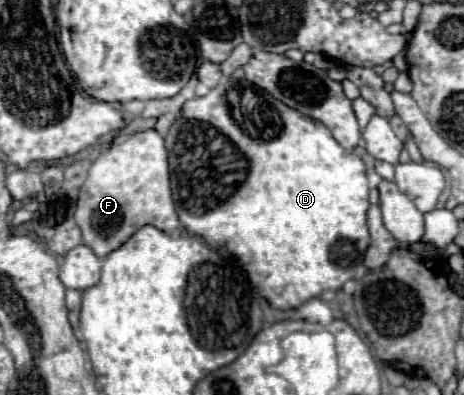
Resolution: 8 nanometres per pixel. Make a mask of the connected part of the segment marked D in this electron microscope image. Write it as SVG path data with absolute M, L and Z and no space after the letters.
M229 81L229 83L219 83L215 89L211 89L205 97L195 97L189 99L181 107L179 119L171 125L167 137L165 137L165 147L169 155L169 171L171 171L171 193L175 201L175 211L179 215L179 221L183 227L193 233L203 237L209 245L219 245L225 247L229 253L237 255L241 261L253 263L257 273L263 275L265 287L259 289L259 293L269 301L271 307L275 309L297 309L309 299L321 297L327 291L337 291L341 285L349 279L355 277L357 269L363 265L363 255L369 247L369 229L367 229L367 219L365 213L369 209L369 181L365 173L365 163L353 155L351 151L343 149L333 137L331 131L319 123L313 121L299 111L287 107L283 101L271 97L265 89L255 87L249 81Z

